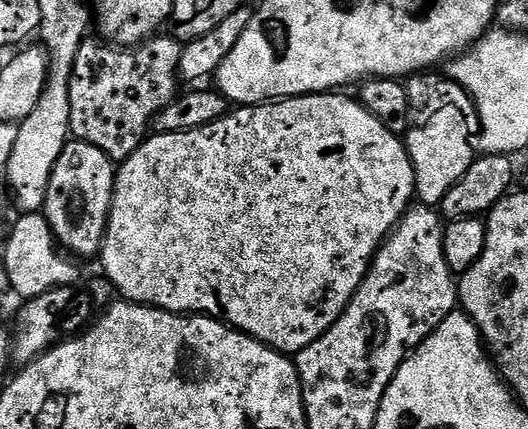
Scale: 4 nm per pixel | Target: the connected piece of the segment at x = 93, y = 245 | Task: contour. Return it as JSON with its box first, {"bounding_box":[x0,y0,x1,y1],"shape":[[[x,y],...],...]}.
{"bounding_box":[42,142,116,256],"shape":[[[68,142],[61,157],[57,157],[42,214],[47,216],[47,223],[55,233],[55,242],[64,252],[72,256],[100,254],[115,192],[116,170],[116,164],[101,153],[97,145],[88,143]]]}

